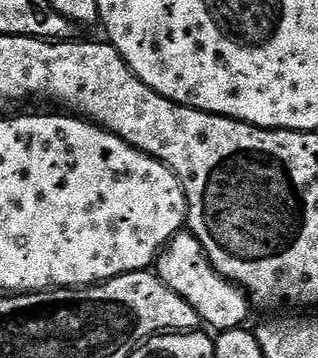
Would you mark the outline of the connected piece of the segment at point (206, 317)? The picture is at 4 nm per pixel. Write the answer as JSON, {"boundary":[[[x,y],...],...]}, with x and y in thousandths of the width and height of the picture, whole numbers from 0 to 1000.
{"boundary":[[[588,640],[560,645],[550,662],[522,673],[519,687],[487,726],[487,765],[525,796],[525,807],[544,807],[626,874],[635,905],[673,927],[739,925],[774,911],[789,872],[783,827],[758,804],[742,802],[723,779],[704,779],[664,740],[638,684]]]}

